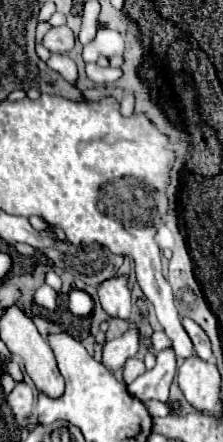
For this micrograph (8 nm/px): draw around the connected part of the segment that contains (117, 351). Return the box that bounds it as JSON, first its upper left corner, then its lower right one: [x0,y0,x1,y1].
[102,322,142,370]

